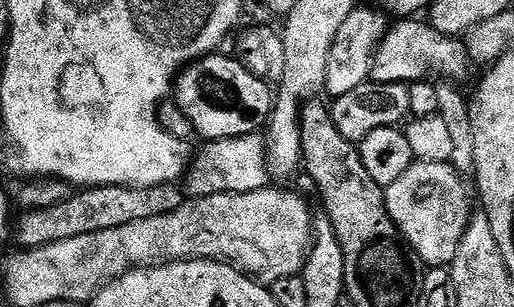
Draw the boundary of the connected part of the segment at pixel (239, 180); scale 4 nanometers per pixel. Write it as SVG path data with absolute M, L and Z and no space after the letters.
M259 133L208 141L202 147L204 149L200 153L198 150L194 154L185 174L188 198L208 197L222 193L248 193L268 188L267 155L264 149L264 138Z

